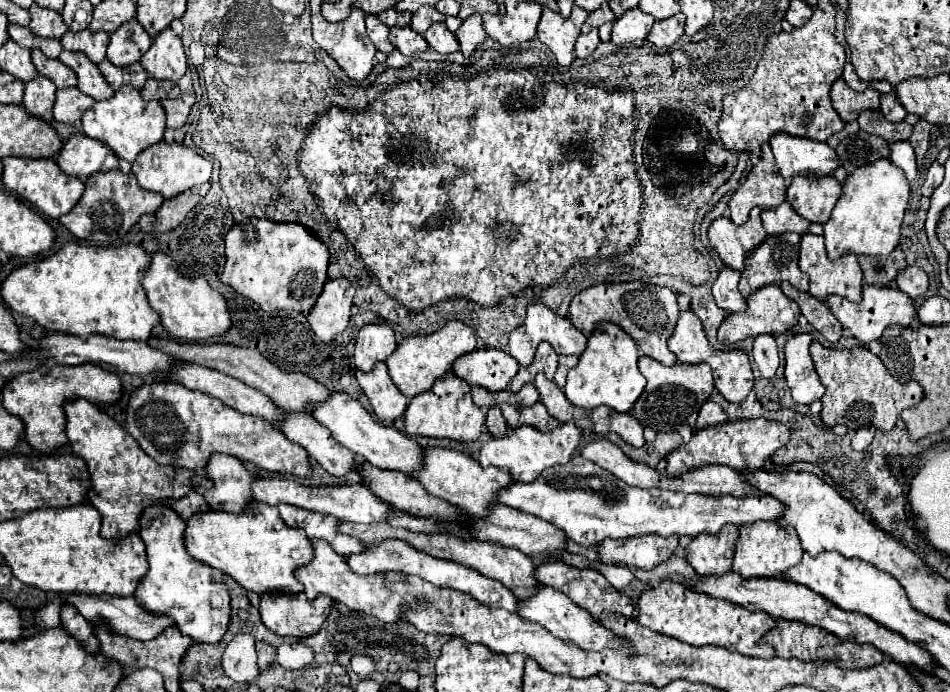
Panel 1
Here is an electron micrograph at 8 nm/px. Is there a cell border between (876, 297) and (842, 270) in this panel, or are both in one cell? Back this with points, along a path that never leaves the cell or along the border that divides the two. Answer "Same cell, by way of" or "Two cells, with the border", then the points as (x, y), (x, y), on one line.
Two cells, with the border (826, 301), (829, 296), (837, 295), (851, 302), (859, 303), (862, 301), (864, 285)

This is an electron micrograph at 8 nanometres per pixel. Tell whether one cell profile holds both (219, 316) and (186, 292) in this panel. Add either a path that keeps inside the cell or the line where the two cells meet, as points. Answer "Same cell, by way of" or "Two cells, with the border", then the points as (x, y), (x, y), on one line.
Same cell, by way of (219, 315)

